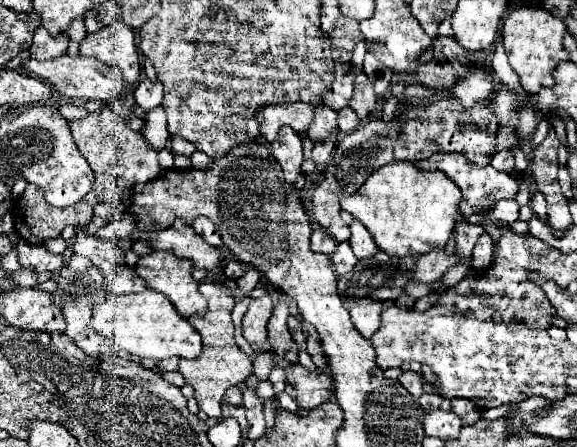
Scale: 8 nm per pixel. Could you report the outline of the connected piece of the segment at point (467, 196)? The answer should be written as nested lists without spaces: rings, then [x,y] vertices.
[[[452,152],[452,154],[434,154],[426,160],[414,162],[414,166],[422,168],[422,170],[440,170],[444,172],[448,178],[452,178],[452,182],[458,184],[458,188],[462,190],[462,200],[460,200],[460,212],[462,214],[486,214],[498,200],[502,198],[516,198],[518,194],[518,180],[512,174],[504,174],[494,170],[492,166],[486,168],[478,168],[476,164],[472,164],[470,160],[466,160],[466,156]]]

